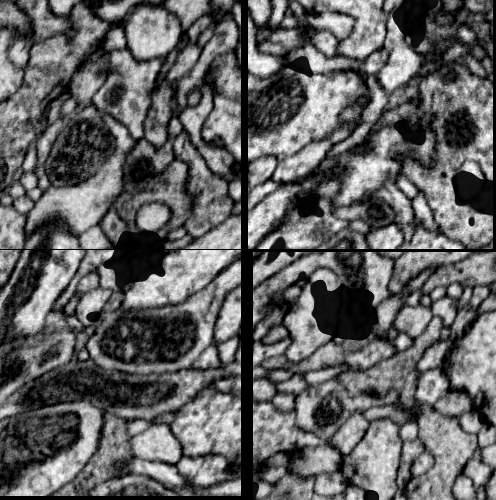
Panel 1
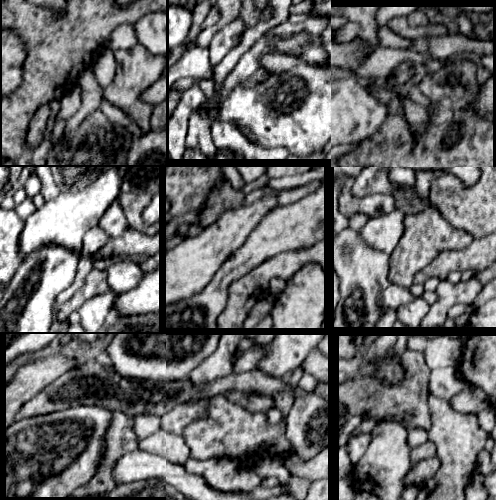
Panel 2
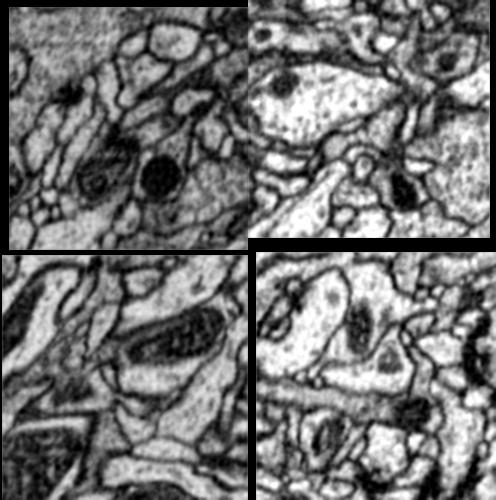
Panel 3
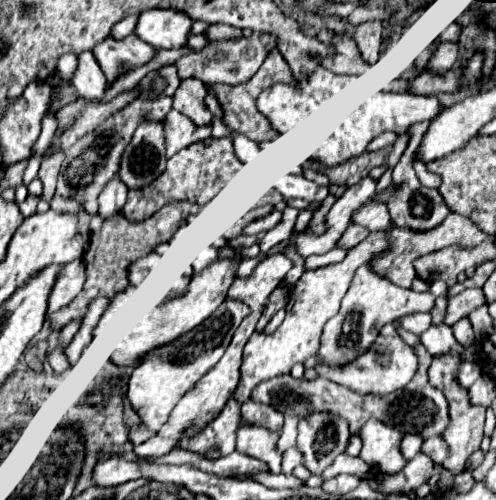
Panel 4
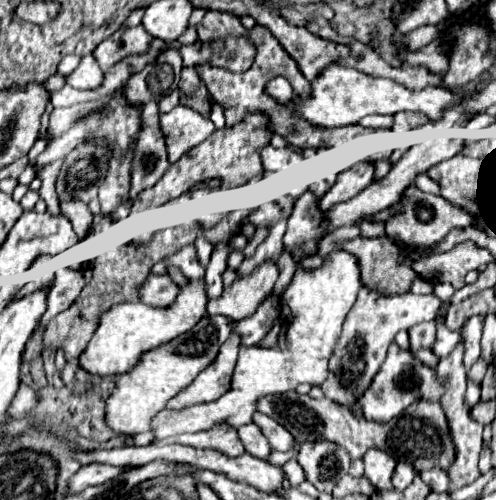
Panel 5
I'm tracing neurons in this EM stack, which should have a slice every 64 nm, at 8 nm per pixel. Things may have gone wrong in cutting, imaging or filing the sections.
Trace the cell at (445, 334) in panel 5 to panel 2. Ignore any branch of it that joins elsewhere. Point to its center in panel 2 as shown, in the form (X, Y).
(441, 352)

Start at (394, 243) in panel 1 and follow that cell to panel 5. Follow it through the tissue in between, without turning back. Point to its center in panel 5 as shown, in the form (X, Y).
(314, 305)

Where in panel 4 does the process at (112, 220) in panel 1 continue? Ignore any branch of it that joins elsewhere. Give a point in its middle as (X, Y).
(112, 199)

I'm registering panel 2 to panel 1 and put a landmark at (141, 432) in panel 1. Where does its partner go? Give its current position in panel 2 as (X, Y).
(156, 433)

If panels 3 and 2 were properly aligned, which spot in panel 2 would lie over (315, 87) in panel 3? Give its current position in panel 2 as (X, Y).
(325, 92)

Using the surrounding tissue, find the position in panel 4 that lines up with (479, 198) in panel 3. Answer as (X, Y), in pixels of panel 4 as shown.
(490, 214)

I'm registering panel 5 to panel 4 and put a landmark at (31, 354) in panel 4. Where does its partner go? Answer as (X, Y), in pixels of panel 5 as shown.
(32, 363)

